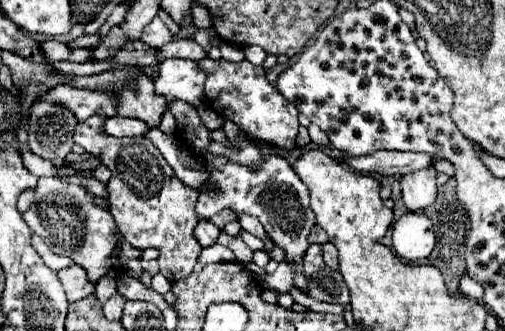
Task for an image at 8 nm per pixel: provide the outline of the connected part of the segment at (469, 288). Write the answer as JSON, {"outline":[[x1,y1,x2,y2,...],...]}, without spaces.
{"outline":[[468,274,462,276,458,290,460,290,460,294,464,294,466,298,472,298,472,300,480,300,480,296,484,294,480,284,476,284,476,280,472,280]]}

